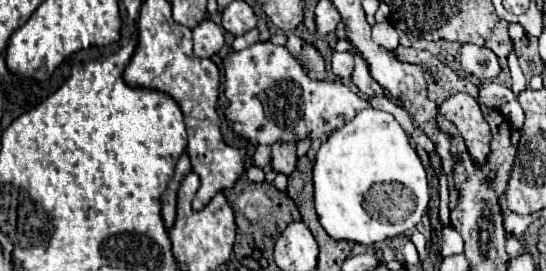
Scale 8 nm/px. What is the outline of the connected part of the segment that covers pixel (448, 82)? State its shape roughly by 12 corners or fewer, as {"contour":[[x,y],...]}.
{"contour":[[402,47],[400,61],[424,67],[428,97],[440,105],[458,91],[478,98],[476,87],[432,53]]}

